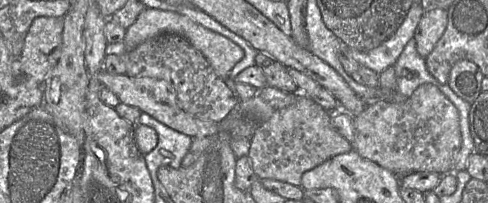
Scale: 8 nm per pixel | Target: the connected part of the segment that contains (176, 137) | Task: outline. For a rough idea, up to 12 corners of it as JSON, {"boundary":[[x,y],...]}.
{"boundary":[[143,112],[137,125],[153,128],[157,146],[144,155],[151,178],[162,166],[181,167],[190,136]]}

